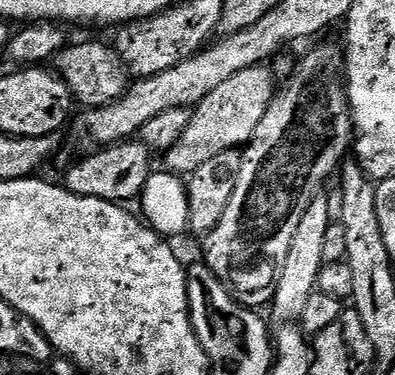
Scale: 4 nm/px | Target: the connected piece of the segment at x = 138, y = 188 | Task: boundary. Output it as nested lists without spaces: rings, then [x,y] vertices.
[[[139,139],[125,140],[122,144],[101,147],[93,156],[80,160],[62,179],[63,187],[82,198],[102,198],[113,202],[129,202],[143,193],[149,176],[154,171],[153,153]]]

